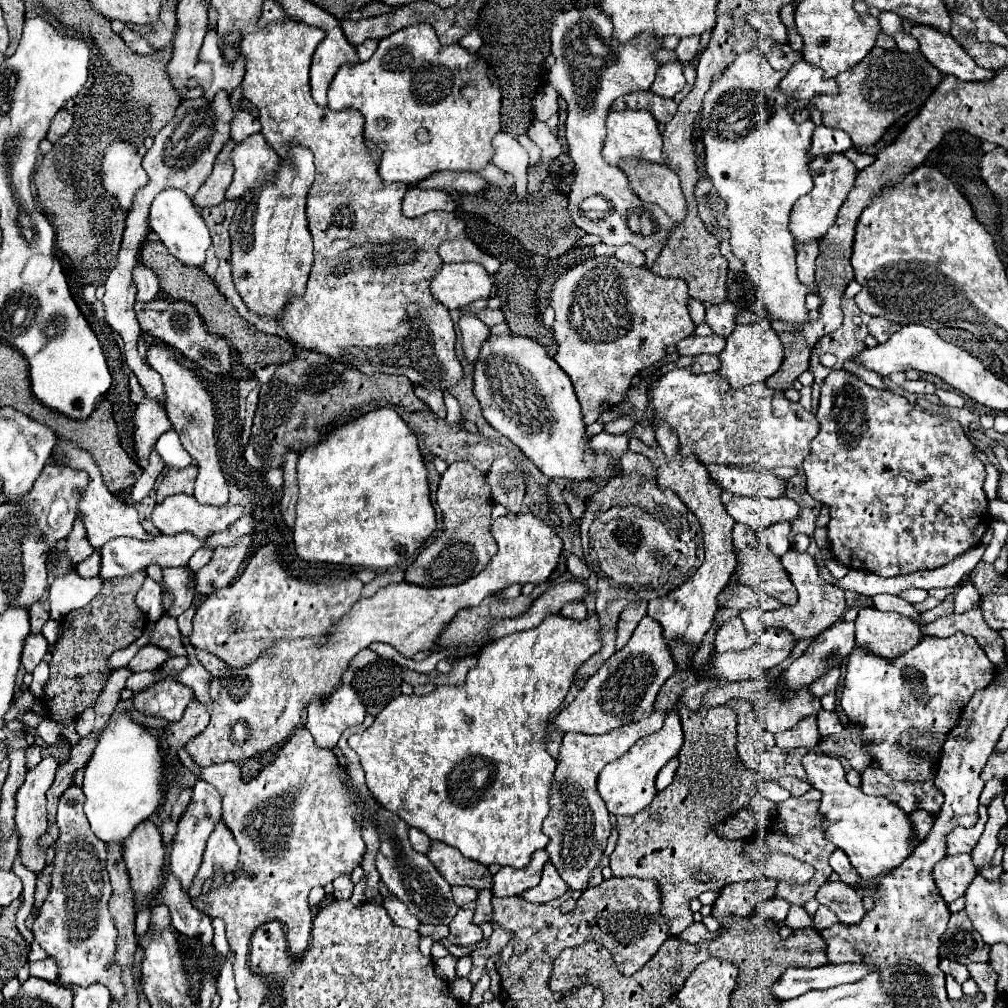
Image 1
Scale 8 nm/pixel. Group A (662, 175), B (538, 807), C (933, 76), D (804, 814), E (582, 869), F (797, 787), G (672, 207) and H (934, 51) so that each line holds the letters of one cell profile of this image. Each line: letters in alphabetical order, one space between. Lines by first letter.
A G
B
C
D
E
F
H

